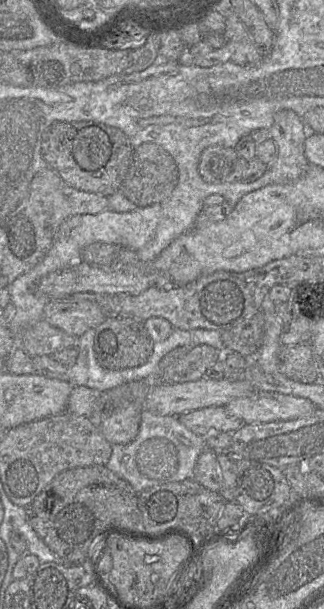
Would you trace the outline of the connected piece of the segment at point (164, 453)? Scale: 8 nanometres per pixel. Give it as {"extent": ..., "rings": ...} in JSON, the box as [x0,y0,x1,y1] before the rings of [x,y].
{"extent":[106,410,207,493],"rings":[[[143,410],[136,438],[129,444],[112,444],[112,454],[106,466],[128,481],[136,493],[165,483],[194,478],[194,468],[197,459],[207,448],[205,437],[189,430],[179,421],[178,416],[156,415],[150,411]]]}

